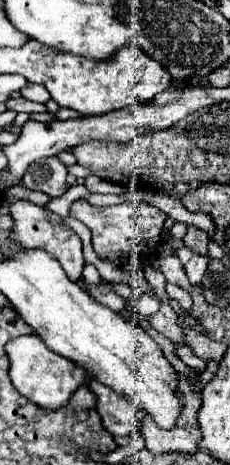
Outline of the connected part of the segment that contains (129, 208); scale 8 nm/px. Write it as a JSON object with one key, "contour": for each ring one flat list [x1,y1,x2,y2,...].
{"contour":[[82,199,74,201,70,207,70,217,82,221,92,231,92,247,98,255,104,257,122,257,126,253,132,253,140,245,156,245,162,237,162,227,166,221,166,213,150,207,146,203,120,203,120,205,108,205,108,207,94,207]]}

